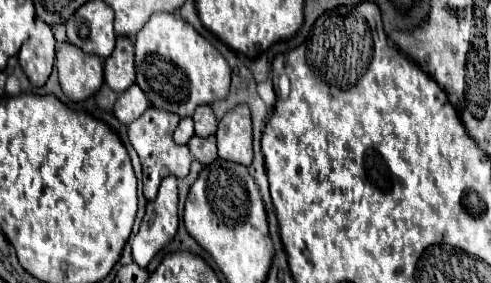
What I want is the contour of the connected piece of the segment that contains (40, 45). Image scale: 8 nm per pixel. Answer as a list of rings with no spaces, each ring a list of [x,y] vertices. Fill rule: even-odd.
[[[44,21],[34,23],[34,33],[28,39],[28,43],[22,45],[18,59],[20,65],[24,69],[24,73],[28,75],[30,83],[36,87],[42,87],[48,79],[48,75],[52,73],[54,67],[54,35],[50,31],[50,27]]]

